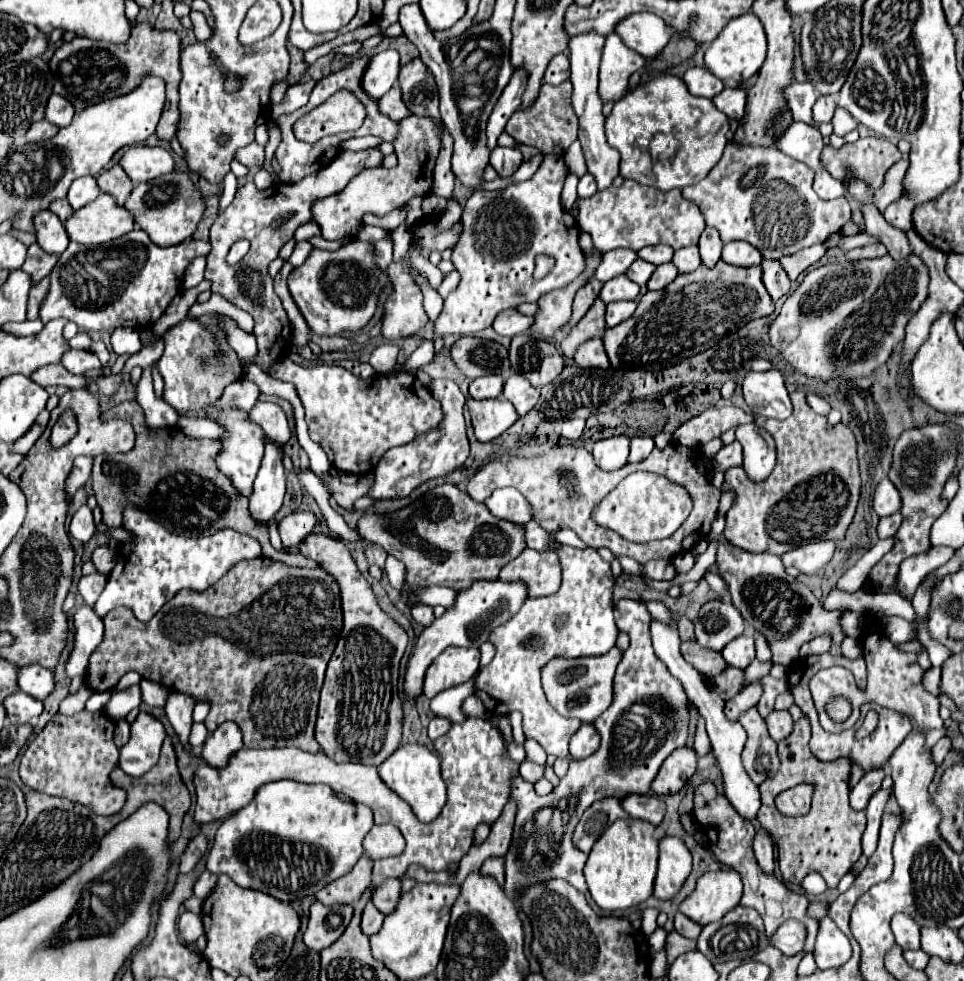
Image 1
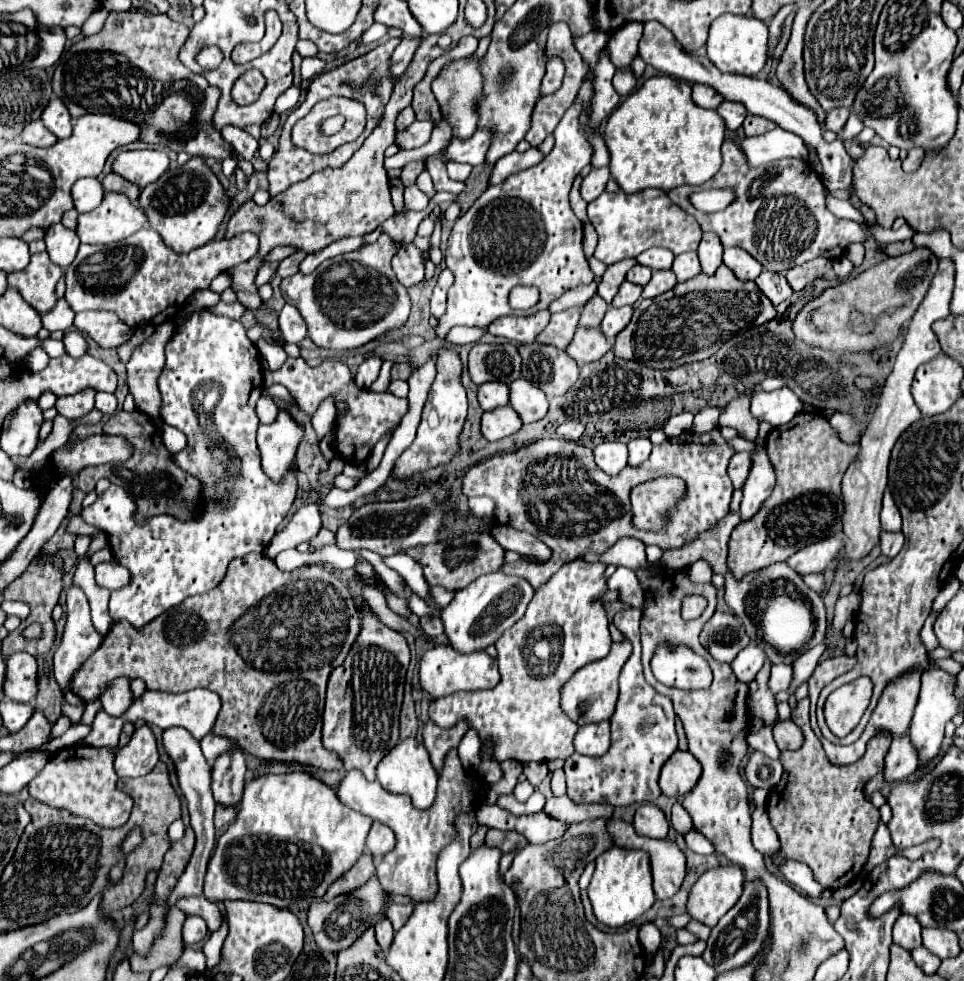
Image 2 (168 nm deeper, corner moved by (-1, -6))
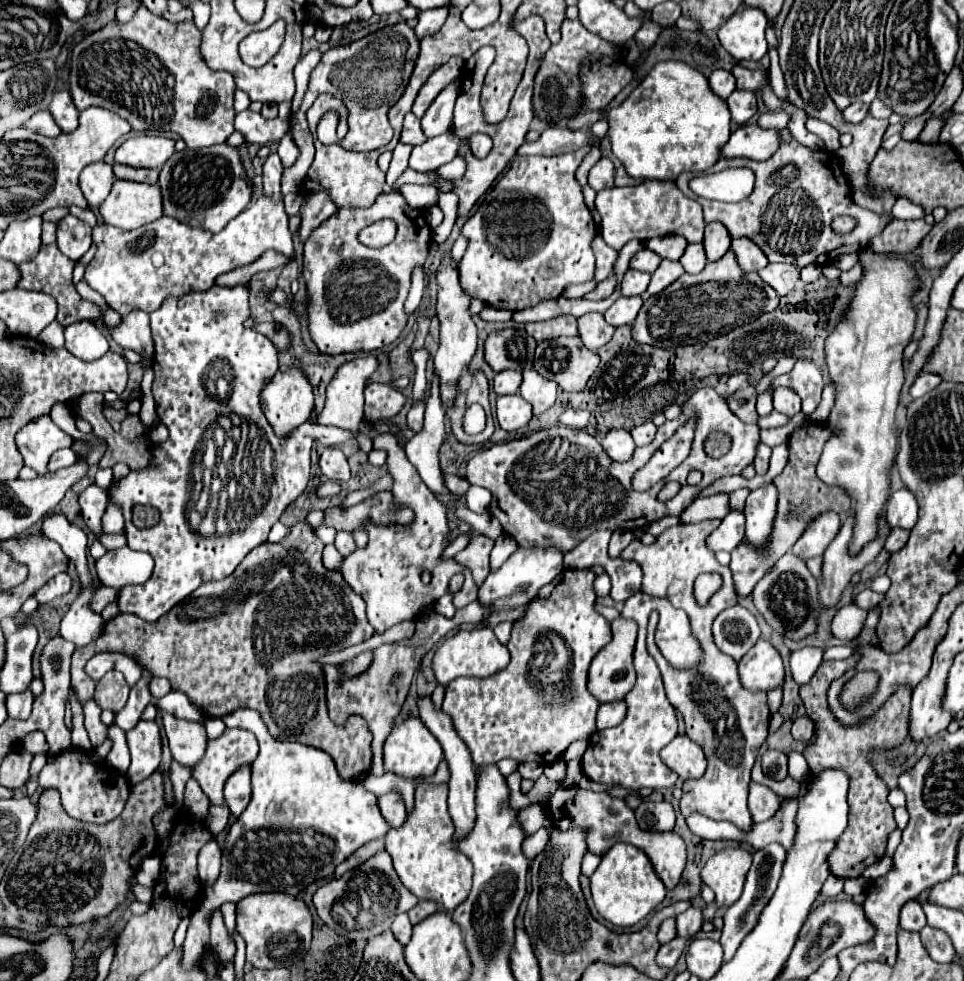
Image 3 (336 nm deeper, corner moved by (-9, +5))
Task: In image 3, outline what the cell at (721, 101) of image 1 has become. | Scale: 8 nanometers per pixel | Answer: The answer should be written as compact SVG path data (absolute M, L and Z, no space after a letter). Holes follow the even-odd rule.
M736 89L728 99L726 99L732 119L742 125L746 123L754 113L756 113L756 95L746 89Z

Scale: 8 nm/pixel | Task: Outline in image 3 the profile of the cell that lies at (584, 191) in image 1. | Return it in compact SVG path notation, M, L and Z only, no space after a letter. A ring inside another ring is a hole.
M602 157L602 159L590 169L588 185L590 185L594 191L614 187L614 165L612 165L610 159Z

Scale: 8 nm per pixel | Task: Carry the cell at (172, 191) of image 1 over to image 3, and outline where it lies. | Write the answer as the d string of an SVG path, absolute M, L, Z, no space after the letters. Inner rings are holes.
M224 143L198 151L184 149L174 153L160 169L158 185L162 189L164 215L210 233L222 231L230 219L246 209L252 197L252 181L246 177L238 151Z

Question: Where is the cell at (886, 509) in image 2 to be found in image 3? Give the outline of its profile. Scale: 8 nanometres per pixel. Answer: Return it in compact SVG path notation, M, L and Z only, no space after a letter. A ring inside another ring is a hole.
M900 487L890 495L890 501L886 505L886 519L890 527L902 527L902 529L912 529L918 517L918 503L914 495L906 489Z

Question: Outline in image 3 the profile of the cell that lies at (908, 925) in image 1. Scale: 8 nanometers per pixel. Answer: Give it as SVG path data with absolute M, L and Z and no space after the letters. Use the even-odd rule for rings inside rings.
M908 901L900 911L900 927L906 931L922 931L926 925L926 915L920 901Z

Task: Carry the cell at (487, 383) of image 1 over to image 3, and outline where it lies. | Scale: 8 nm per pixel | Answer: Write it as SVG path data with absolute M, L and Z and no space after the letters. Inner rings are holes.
M502 371L494 375L494 391L496 395L514 395L518 393L522 381L522 373L518 371Z

